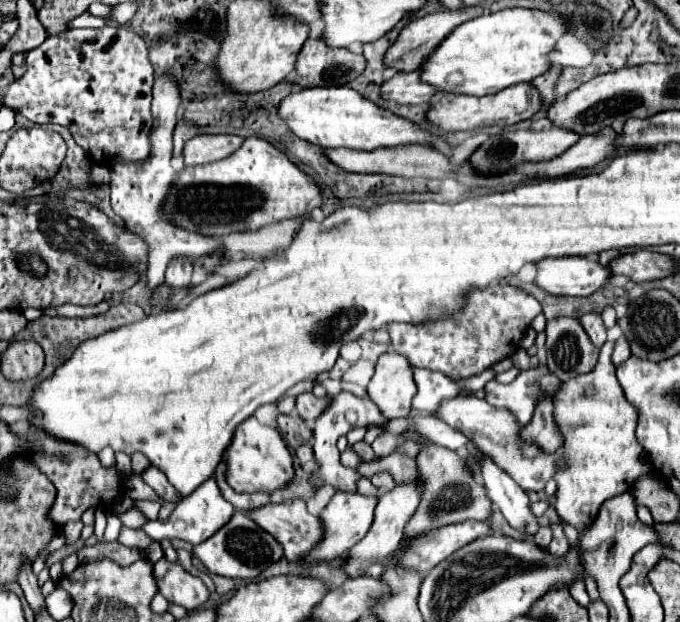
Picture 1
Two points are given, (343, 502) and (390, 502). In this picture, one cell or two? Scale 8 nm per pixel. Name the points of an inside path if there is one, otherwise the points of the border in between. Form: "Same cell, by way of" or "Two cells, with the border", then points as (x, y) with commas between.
Two cells, with the border (348, 553), (351, 547), (362, 541), (363, 537), (369, 532), (374, 521), (374, 512), (379, 502), (379, 495)

